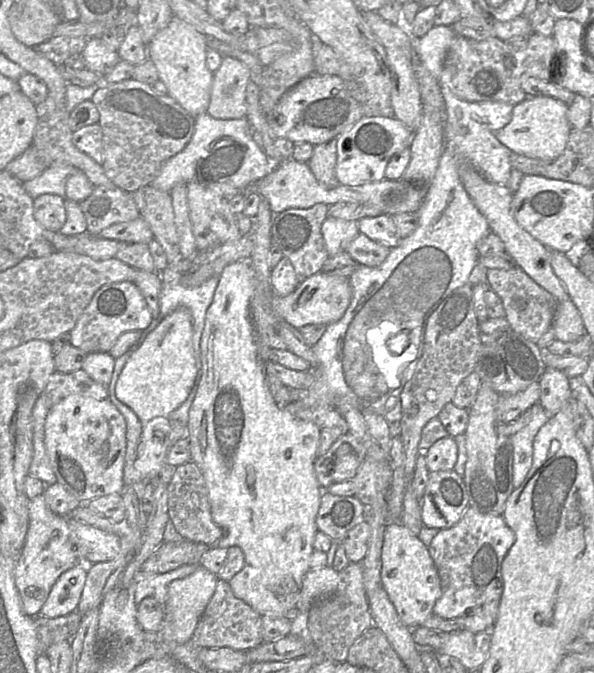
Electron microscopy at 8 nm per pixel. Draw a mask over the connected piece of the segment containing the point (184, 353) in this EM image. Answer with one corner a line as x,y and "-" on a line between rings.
186,308
176,309
166,316
147,337
143,336
144,334
129,349
129,361
116,384
115,394
120,402
133,410
142,423
147,423
156,417
168,415
184,403
201,371
201,362
195,355
192,316

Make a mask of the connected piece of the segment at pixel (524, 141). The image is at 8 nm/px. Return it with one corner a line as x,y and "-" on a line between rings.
527,97
514,106
511,121
496,137
517,155
540,160
556,160
564,152
572,128
567,119
567,105
551,97

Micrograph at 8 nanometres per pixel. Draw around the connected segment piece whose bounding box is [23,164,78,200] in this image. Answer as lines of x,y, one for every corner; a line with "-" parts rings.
53,164
41,175
23,182
23,187
34,200
43,194
55,194
66,198
67,178
77,170
68,164

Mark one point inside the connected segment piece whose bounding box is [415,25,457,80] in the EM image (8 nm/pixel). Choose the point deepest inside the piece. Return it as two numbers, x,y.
432,49

